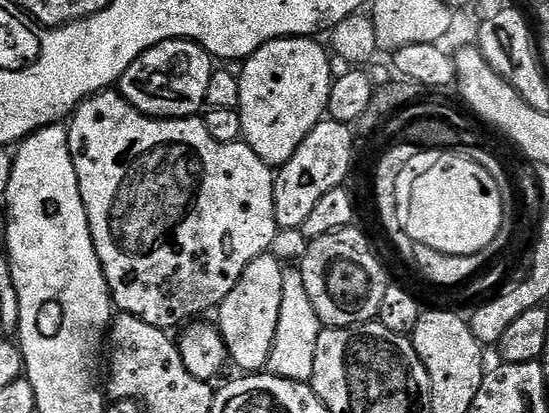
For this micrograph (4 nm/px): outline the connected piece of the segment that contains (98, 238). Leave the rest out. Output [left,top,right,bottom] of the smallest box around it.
[67,90,278,330]

